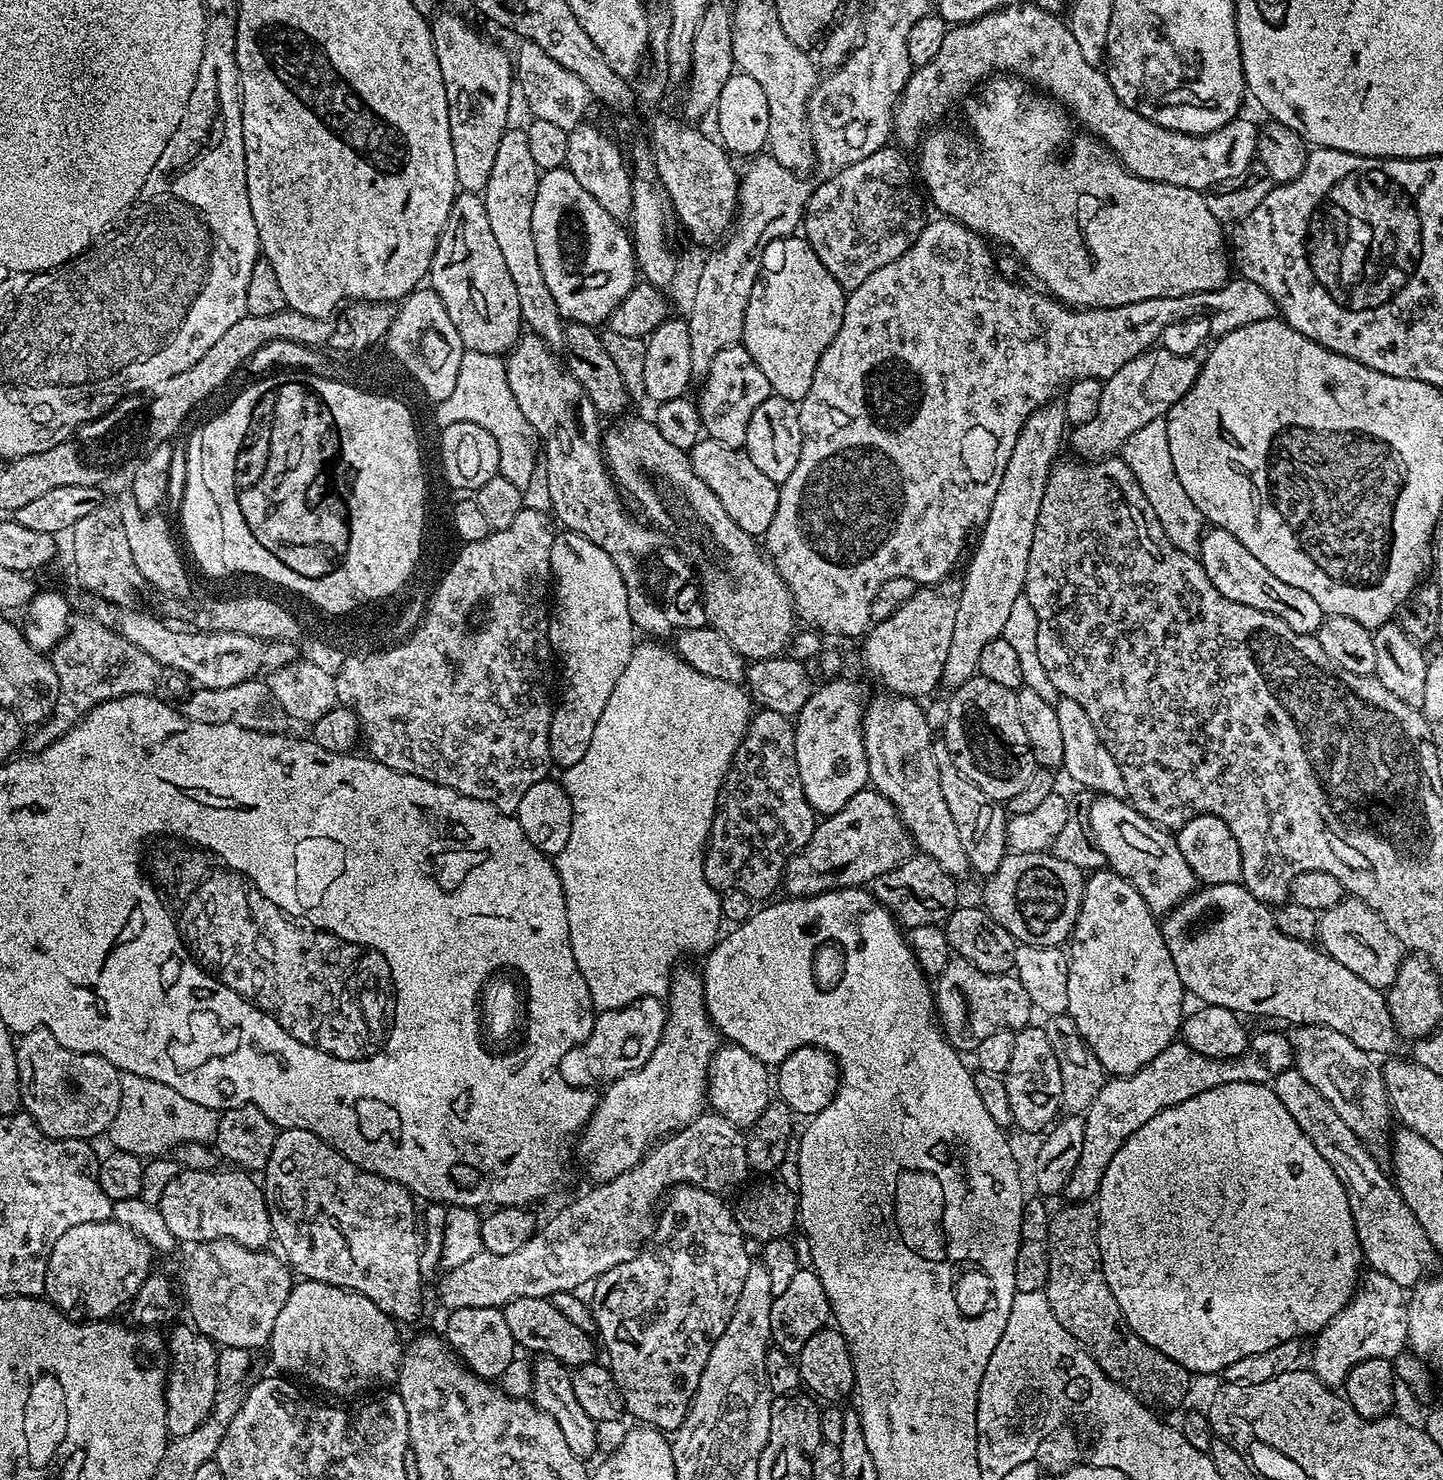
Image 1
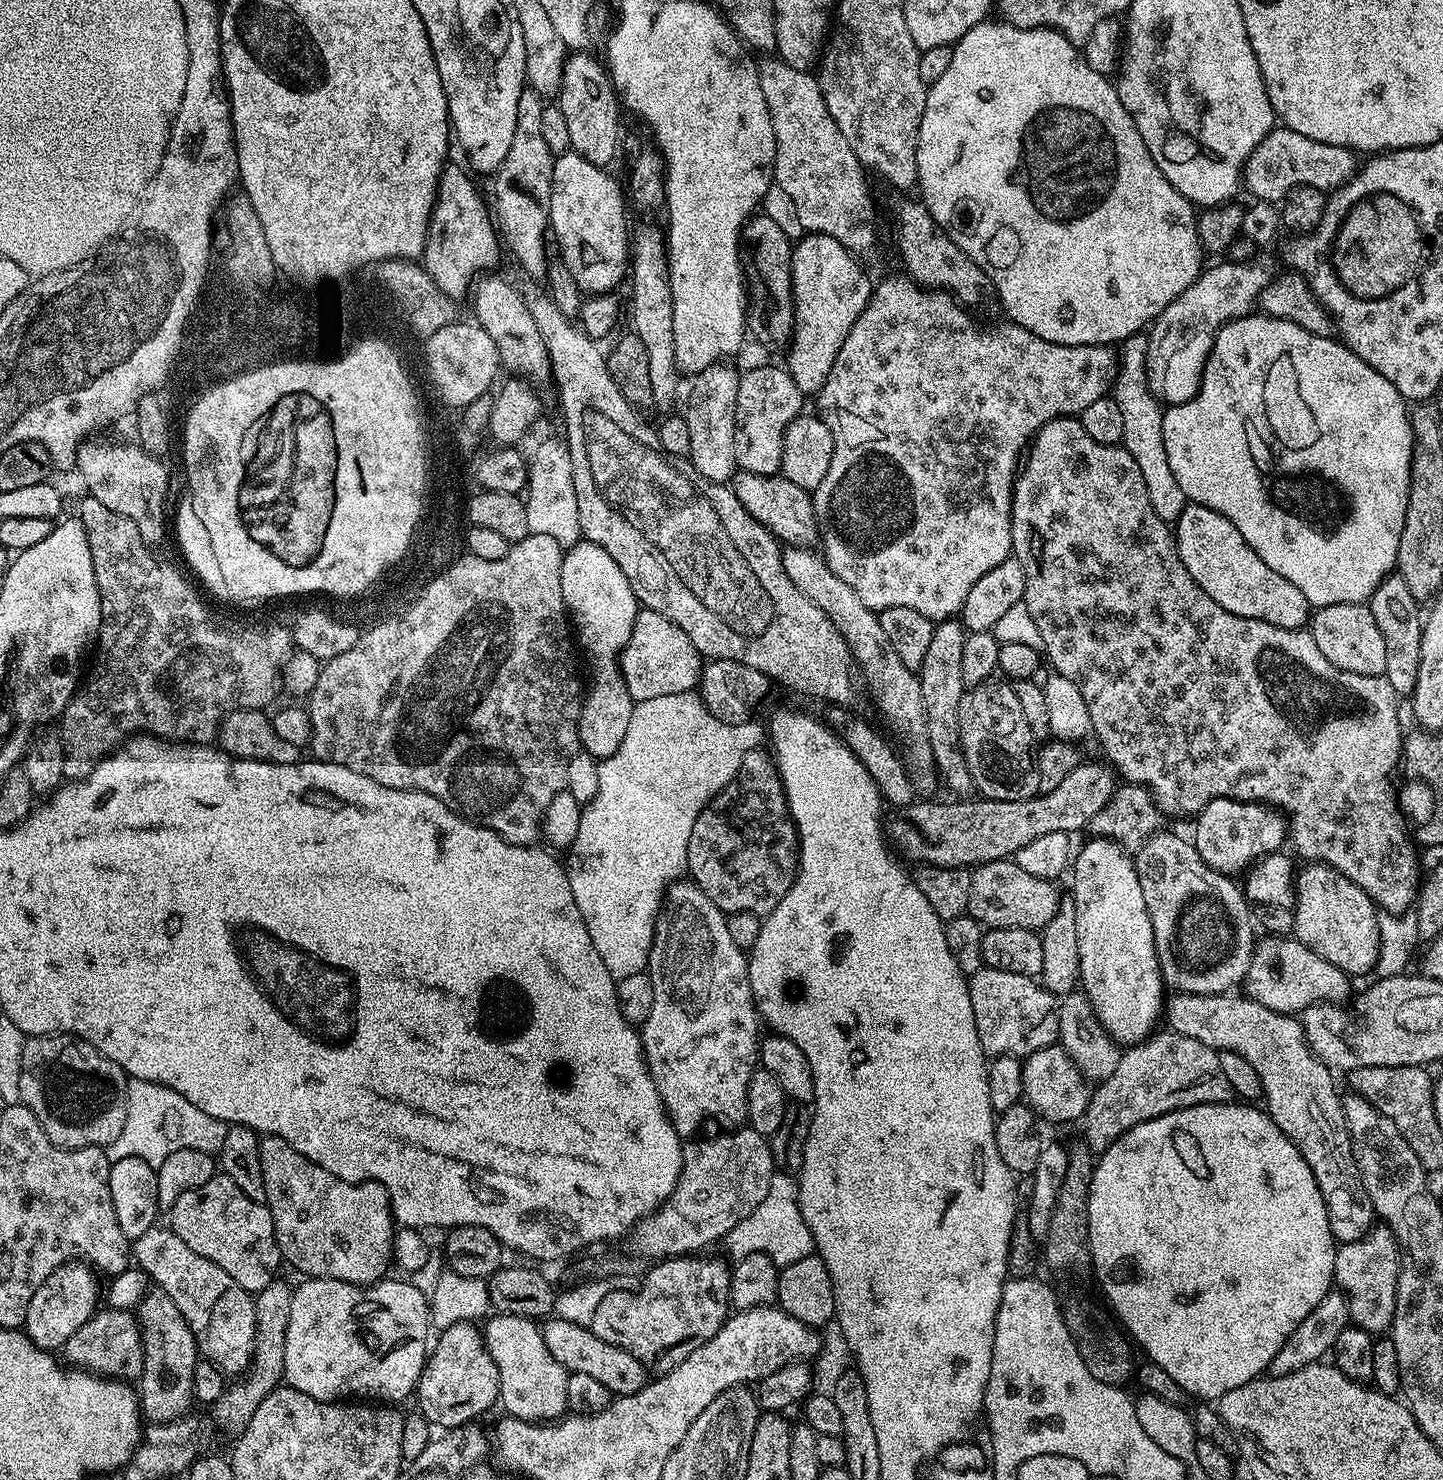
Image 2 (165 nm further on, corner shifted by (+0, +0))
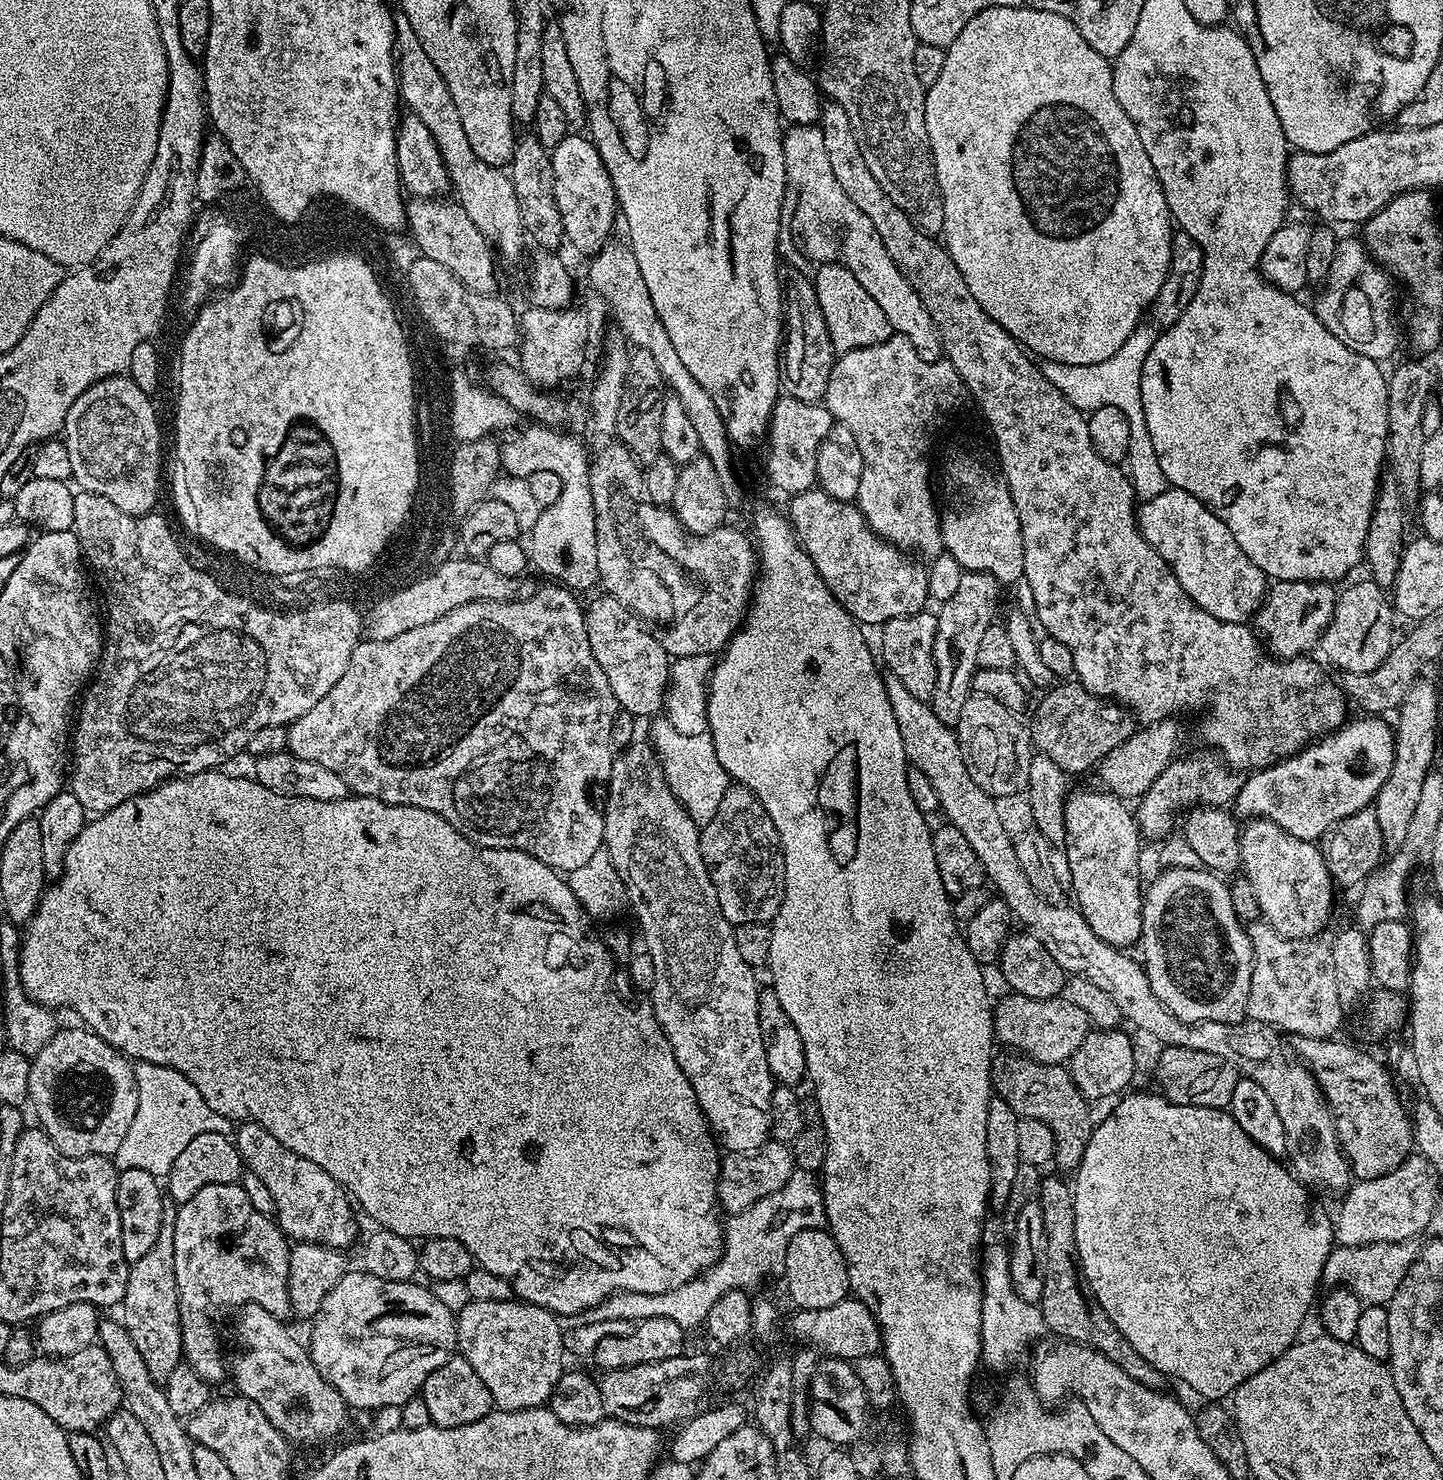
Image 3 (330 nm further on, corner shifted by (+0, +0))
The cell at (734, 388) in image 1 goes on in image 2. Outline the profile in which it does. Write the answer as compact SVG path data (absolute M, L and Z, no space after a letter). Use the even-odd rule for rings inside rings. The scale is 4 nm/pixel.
M760 364L741 375L734 434L734 454L739 471L755 476L775 476L780 472L784 435L790 422L794 422L794 418L805 411L804 403L806 397L798 390L787 367Z

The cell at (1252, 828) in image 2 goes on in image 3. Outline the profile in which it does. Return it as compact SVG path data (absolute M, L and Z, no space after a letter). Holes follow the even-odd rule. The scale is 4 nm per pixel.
M1364 719L1368 720L1345 723L1287 760L1253 771L1249 775L1252 777L1240 785L1234 801L1235 815L1269 820L1294 834L1294 838L1316 842L1334 822L1342 822L1342 818L1369 807L1392 773L1396 734L1393 725L1384 721L1387 719Z

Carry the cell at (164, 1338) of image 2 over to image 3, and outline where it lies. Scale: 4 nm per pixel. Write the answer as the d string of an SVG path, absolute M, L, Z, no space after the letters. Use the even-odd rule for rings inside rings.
M162 1210L162 1230L158 1230L158 1242L154 1242L154 1246L143 1258L138 1258L138 1262L130 1265L122 1311L123 1326L130 1338L134 1338L134 1346L138 1346L142 1362L146 1362L146 1370L150 1370L150 1374L158 1382L170 1378L174 1366L182 1363L184 1354L178 1286L174 1274L172 1212Z

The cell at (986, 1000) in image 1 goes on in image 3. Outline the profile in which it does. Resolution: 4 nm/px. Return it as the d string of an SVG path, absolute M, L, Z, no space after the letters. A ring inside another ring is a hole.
M1008 994L1001 1004L995 1005L992 1025L996 1028L995 1039L1008 1047L1005 1049L1043 1064L1067 1062L1082 1046L1090 1031L1086 1014L1066 999L1039 1000L1015 994Z

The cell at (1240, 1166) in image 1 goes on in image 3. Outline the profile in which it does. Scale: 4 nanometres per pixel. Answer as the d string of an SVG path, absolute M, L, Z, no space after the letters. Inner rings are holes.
M1153 1092L1125 1095L1119 1101L1121 1104L1092 1129L1086 1154L1082 1154L1082 1162L1076 1167L1072 1184L1076 1259L1088 1291L1102 1306L1102 1310L1106 1310L1110 1322L1114 1322L1114 1326L1126 1334L1126 1342L1130 1342L1130 1346L1134 1346L1134 1350L1138 1350L1138 1354L1150 1362L1150 1366L1154 1366L1166 1378L1172 1379L1173 1376L1181 1380L1186 1387L1205 1396L1205 1401L1220 1402L1223 1396L1224 1399L1231 1397L1236 1388L1246 1382L1246 1378L1254 1378L1258 1370L1266 1370L1274 1358L1296 1343L1308 1311L1311 1308L1313 1311L1318 1300L1316 1283L1321 1283L1326 1258L1334 1247L1334 1220L1308 1197L1309 1189L1277 1157L1262 1150L1258 1142L1246 1138L1246 1130L1234 1122L1231 1112L1223 1108L1182 1106Z

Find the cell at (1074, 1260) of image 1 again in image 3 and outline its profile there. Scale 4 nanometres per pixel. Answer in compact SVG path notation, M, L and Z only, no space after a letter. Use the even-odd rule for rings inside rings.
M1023 1054L997 1055L992 1065L992 1082L994 1092L999 1099L1007 1100L1017 1116L1023 1118L1029 1116L1038 1122L1046 1122L1056 1139L1055 1163L1060 1164L1059 1171L1064 1174L1075 1173L1076 1167L1082 1162L1082 1154L1086 1154L1086 1146L1092 1137L1094 1119L1092 1120L1093 1105L1074 1086L1074 1078L1069 1074L1064 1064L1043 1064L1037 1060L1029 1060Z

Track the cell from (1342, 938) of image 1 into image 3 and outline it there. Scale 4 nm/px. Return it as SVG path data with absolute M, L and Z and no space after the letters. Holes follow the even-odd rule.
M1249 819L1243 825L1240 837L1240 867L1243 879L1254 886L1254 895L1258 897L1258 906L1263 923L1269 924L1282 938L1291 940L1310 940L1321 935L1320 931L1328 924L1332 916L1332 875L1322 858L1319 847L1313 841L1294 838L1282 826L1269 820Z

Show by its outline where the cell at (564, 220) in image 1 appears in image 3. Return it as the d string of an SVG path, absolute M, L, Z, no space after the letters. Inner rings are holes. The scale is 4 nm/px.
M569 134L565 140L558 142L558 146L551 149L552 165L554 166L554 198L558 198L558 210L562 214L562 226L564 227L564 239L570 245L573 244L580 252L585 252L588 258L602 251L609 243L608 235L612 227L618 224L618 205L614 182L598 154L595 144L584 134Z

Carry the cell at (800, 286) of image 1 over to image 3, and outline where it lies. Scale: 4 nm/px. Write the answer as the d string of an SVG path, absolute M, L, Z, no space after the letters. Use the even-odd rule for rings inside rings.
M821 264L815 269L814 283L818 294L818 306L822 306L822 318L826 318L826 330L830 330L830 342L839 354L855 348L874 346L886 342L893 336L890 318L882 314L878 302L866 294L858 278L842 264Z

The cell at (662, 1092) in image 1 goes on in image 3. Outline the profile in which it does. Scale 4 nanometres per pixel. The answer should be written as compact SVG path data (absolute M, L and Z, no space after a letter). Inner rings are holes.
M633 742L623 749L613 759L612 772L606 781L608 797L602 803L604 814L604 842L608 848L610 858L613 860L614 869L625 886L627 903L631 911L636 911L636 920L644 931L643 947L654 958L654 982L650 989L652 1009L656 1015L656 1021L666 1034L670 1042L670 1050L682 1066L682 1074L694 1086L694 1094L698 1098L698 1106L706 1118L708 1127L712 1129L712 1135L722 1145L723 1151L728 1154L738 1152L757 1152L764 1144L769 1143L772 1131L770 1130L770 1098L777 1088L777 1083L770 1074L770 1062L766 1062L766 1046L762 1046L762 1030L758 1026L758 1006L760 1005L761 985L756 985L757 973L738 954L738 946L734 943L734 928L729 924L728 919L722 914L718 906L718 898L714 894L714 886L710 882L710 874L702 862L702 850L700 849L700 828L690 818L690 814L678 802L678 798L670 790L670 786L664 777L661 757L657 749L651 743L639 744Z

